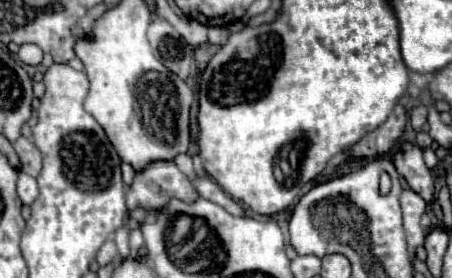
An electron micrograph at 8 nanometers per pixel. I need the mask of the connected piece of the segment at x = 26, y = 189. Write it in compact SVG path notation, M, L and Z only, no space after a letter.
M19 172L19 178L17 178L17 194L21 198L21 202L25 206L31 206L33 200L39 196L39 186L37 186L37 180L25 172Z

